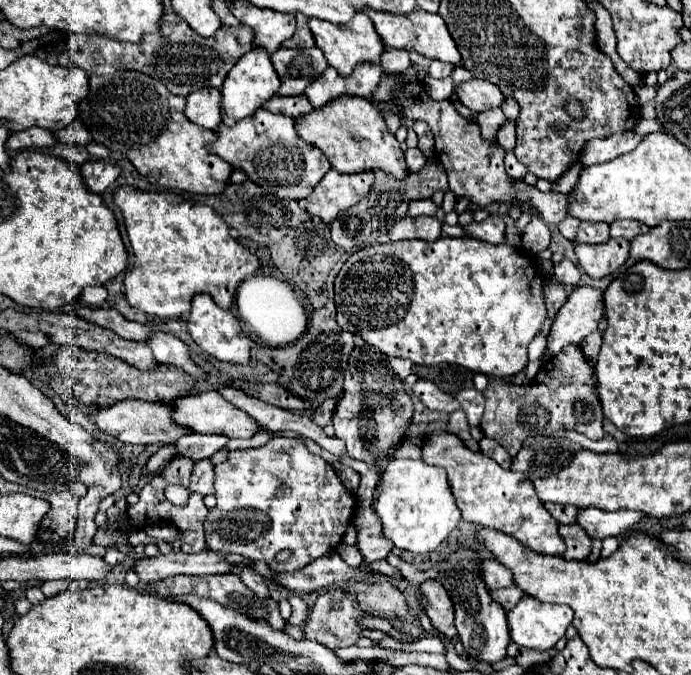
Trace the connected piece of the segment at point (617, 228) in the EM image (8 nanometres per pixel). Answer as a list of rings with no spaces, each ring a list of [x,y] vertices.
[[[614,221],[614,223],[610,223],[612,237],[634,239],[640,233],[642,233],[642,223],[638,223],[638,221]]]

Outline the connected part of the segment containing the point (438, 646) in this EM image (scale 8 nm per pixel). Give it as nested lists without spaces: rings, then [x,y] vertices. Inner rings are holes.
[[[424,637],[414,641],[416,651],[428,651],[428,653],[442,653],[446,655],[446,645],[438,637]]]

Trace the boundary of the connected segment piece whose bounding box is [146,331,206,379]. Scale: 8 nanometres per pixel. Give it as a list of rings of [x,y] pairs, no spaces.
[[[158,331],[158,333],[152,333],[152,337],[148,337],[146,345],[152,349],[156,361],[172,363],[196,379],[206,379],[206,373],[190,359],[188,345],[184,345],[178,337]]]

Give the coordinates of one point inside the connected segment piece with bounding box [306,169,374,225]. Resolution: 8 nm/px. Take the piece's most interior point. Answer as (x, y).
(336, 192)

